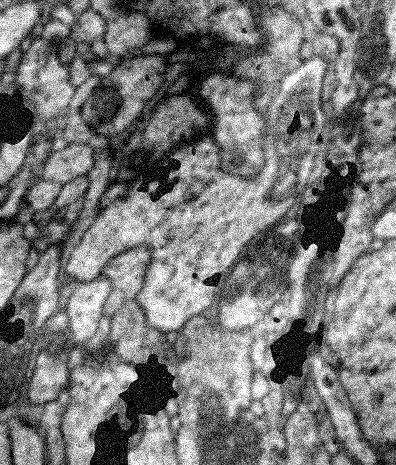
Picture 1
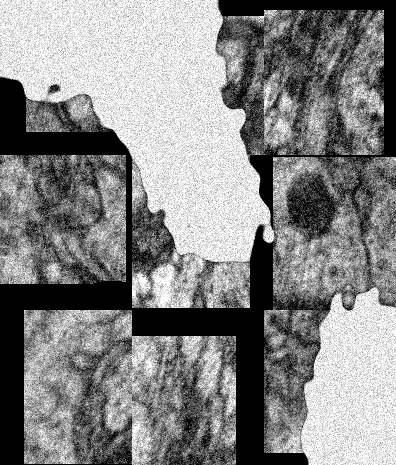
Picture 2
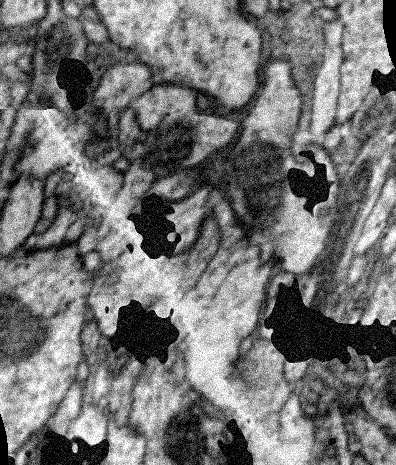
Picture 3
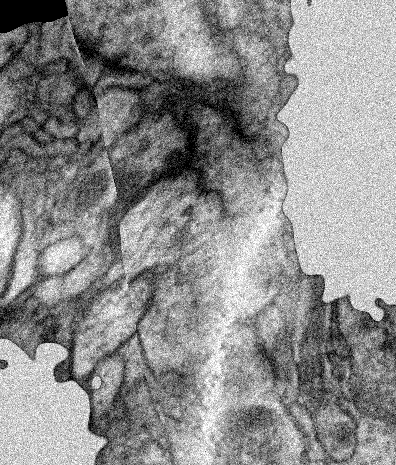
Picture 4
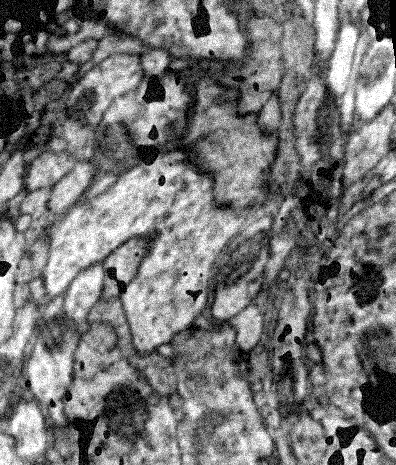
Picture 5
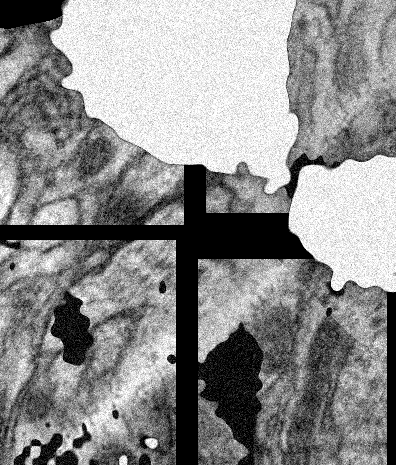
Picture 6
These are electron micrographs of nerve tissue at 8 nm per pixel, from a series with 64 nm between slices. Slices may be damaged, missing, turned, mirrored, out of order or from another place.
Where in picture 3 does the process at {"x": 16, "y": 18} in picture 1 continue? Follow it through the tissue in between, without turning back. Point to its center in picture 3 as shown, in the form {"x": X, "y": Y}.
{"x": 25, "y": 5}

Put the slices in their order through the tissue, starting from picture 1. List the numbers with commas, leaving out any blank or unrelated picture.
1, 6, 4, 5, 2, 3

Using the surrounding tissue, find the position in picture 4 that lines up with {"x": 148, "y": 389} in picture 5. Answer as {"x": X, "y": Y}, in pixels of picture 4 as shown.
{"x": 173, "y": 421}

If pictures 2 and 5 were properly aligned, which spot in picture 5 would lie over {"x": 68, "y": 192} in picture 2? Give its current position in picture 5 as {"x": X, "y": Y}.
{"x": 294, "y": 431}

